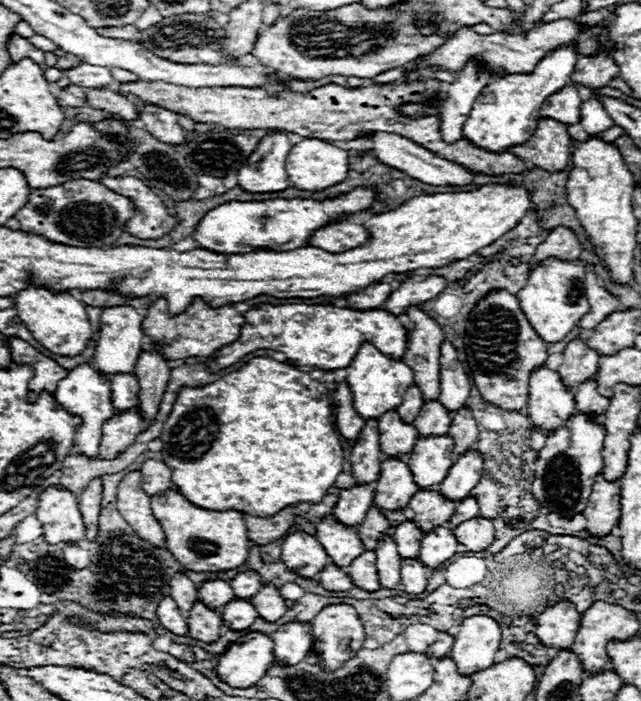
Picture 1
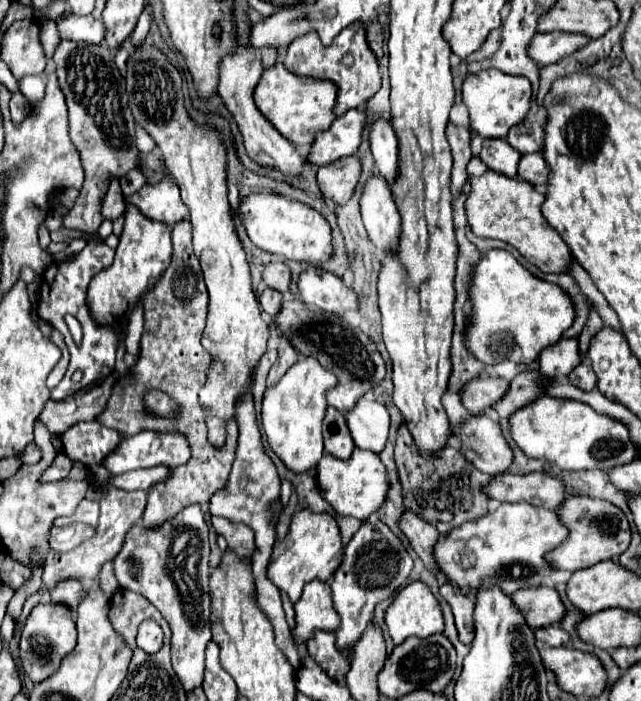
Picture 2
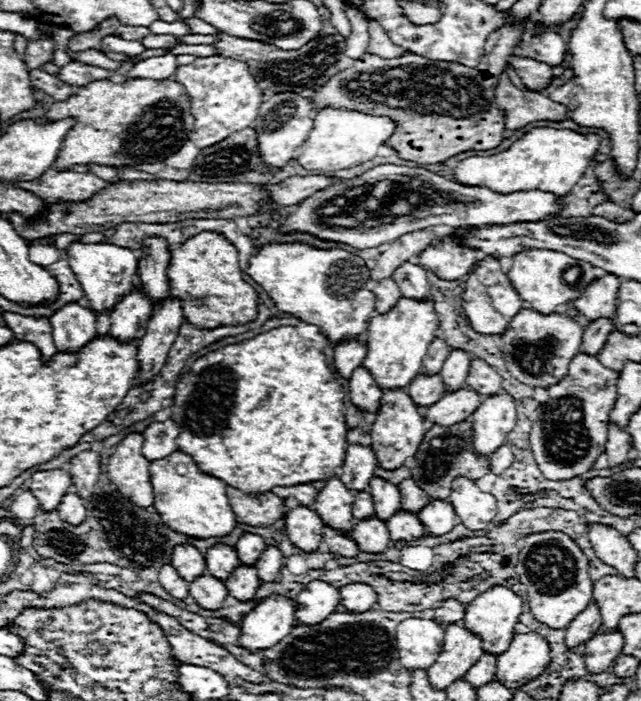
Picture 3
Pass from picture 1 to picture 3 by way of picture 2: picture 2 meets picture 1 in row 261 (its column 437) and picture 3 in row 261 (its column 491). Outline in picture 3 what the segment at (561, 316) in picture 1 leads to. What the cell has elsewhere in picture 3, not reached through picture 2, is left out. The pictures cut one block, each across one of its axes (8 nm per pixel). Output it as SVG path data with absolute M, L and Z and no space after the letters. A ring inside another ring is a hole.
M524 250L524 252L518 252L512 256L512 268L508 272L508 278L510 282L514 284L514 290L518 292L518 296L530 304L530 308L534 308L536 312L542 312L542 314L552 314L556 312L556 308L560 304L568 304L576 298L582 296L584 288L588 284L592 284L594 280L606 276L608 272L606 270L600 270L600 268L594 268L592 264L586 264L586 262L580 262L580 260L574 260L570 256L562 256L558 252L546 252L546 250ZM570 266L580 266L582 268L582 276L576 284L568 284L564 282L562 278L562 272L568 270Z

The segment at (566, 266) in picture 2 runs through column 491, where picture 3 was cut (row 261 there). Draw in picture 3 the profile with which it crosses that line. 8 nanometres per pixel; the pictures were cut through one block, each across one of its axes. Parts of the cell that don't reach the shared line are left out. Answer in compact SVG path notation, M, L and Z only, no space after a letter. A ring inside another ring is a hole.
M214 232L192 236L182 246L172 248L170 268L170 296L182 300L184 318L196 328L218 328L220 324L248 324L256 318L258 294L242 280L238 268L238 250Z

